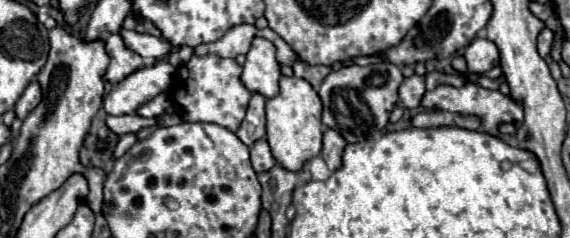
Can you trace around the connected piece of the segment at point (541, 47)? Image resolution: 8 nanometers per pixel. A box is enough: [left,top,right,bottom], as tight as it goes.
[538,29,554,57]

